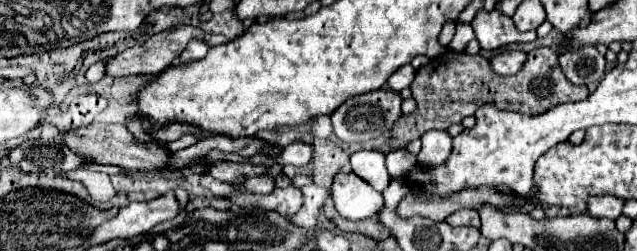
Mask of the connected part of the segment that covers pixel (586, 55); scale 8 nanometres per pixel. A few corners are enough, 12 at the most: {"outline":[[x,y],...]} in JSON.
{"outline":[[595,46],[559,50],[573,84],[597,84],[605,58]]}

